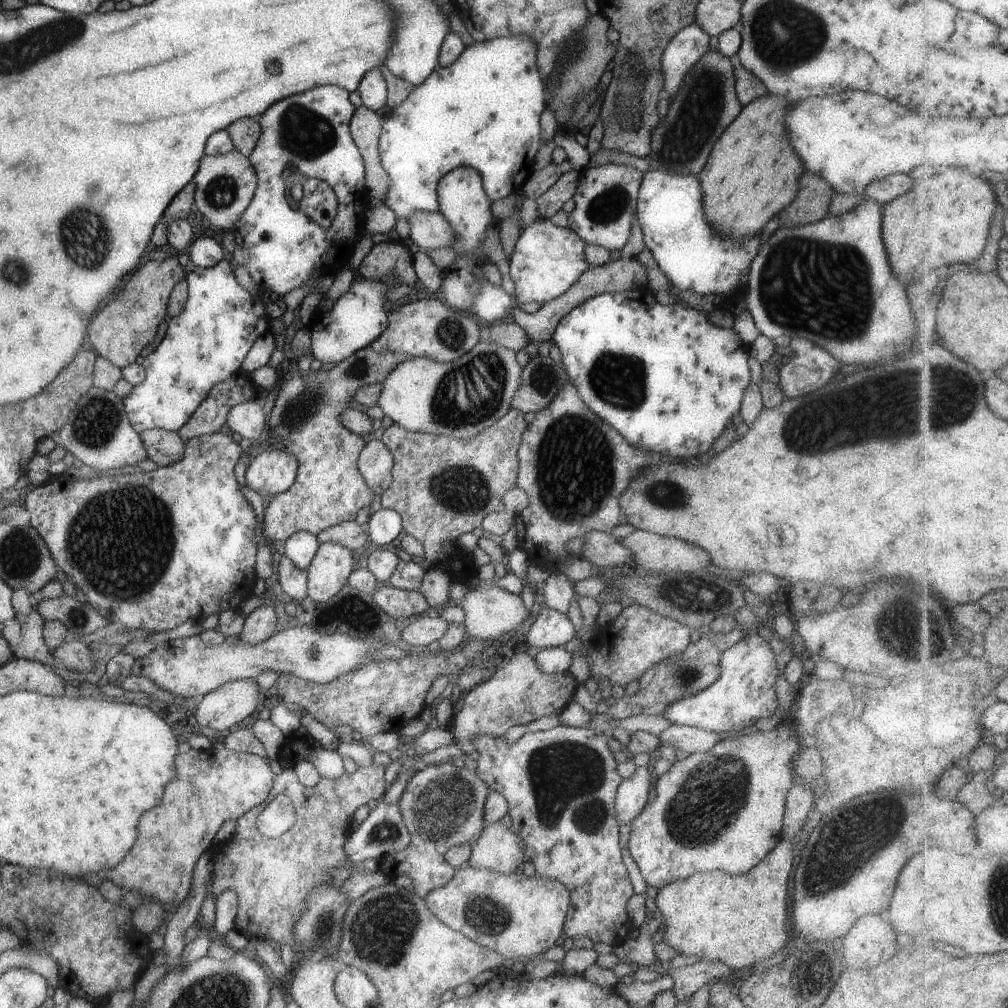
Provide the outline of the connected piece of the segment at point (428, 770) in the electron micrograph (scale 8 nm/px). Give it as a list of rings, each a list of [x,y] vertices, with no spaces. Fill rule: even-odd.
[[[445,760],[438,764],[431,764],[426,765],[424,768],[417,770],[408,780],[406,781],[406,786],[404,787],[404,792],[402,793],[402,796],[398,800],[398,804],[400,807],[400,812],[402,813],[404,822],[406,823],[406,826],[408,827],[408,830],[411,834],[411,841],[410,844],[403,850],[398,851],[394,855],[392,855],[390,858],[386,858],[379,862],[379,871],[385,872],[387,874],[390,874],[391,878],[395,878],[400,875],[404,875],[412,880],[412,892],[414,892],[418,897],[425,899],[430,891],[433,891],[437,887],[444,887],[448,882],[453,878],[455,875],[456,869],[448,864],[448,861],[445,860],[446,851],[449,850],[452,847],[457,847],[461,844],[474,844],[478,840],[478,837],[480,836],[480,833],[483,831],[483,828],[485,827],[484,821],[483,821],[483,812],[484,812],[484,803],[487,799],[487,796],[489,795],[490,790],[488,784],[484,782],[480,778],[480,775],[477,771],[471,771],[464,767],[458,768],[453,765],[452,760]]]

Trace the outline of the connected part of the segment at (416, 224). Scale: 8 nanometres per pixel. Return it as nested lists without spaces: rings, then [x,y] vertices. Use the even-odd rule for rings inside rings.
[[[414,211],[407,218],[411,238],[420,248],[434,250],[451,246],[455,233],[445,216],[438,212]]]

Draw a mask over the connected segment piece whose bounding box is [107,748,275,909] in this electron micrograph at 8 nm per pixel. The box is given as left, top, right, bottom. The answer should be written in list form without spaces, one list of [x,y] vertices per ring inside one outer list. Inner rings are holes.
[[[190,749],[175,756],[175,778],[164,787],[162,802],[140,818],[138,836],[124,860],[108,870],[107,878],[124,892],[134,890],[146,902],[157,902],[167,909],[182,902],[191,890],[191,878],[198,857],[213,846],[213,836],[225,821],[236,819],[251,808],[258,806],[270,792],[275,774],[269,759],[230,749]]]

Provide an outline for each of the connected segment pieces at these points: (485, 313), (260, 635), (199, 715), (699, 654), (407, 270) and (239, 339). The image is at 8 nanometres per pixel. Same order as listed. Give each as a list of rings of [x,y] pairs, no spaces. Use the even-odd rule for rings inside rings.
[[[488,280],[481,285],[481,291],[473,300],[471,310],[468,311],[482,322],[494,322],[502,320],[511,314],[512,300],[504,287],[495,286]]]
[[[274,603],[262,605],[251,612],[246,618],[243,631],[239,636],[240,643],[254,646],[268,640],[276,633],[276,612]]]
[[[253,679],[224,683],[203,696],[196,710],[196,720],[215,732],[226,730],[256,710],[258,694],[260,688]]]
[[[737,623],[730,632],[708,632],[702,635],[696,643],[690,643],[684,652],[661,660],[644,672],[639,678],[640,690],[632,696],[625,694],[619,699],[609,697],[606,700],[594,702],[584,684],[578,684],[573,700],[581,704],[588,712],[604,713],[615,719],[625,719],[632,715],[663,716],[664,709],[674,701],[695,695],[716,682],[721,675],[721,658],[724,651],[727,651],[728,647],[736,644],[742,637],[744,637],[744,632],[740,630]]]
[[[389,240],[375,244],[358,269],[358,277],[382,277],[386,273],[396,273],[401,284],[414,285],[417,280],[413,267],[414,254],[401,240]]]
[[[228,260],[211,267],[191,266],[185,279],[189,286],[185,309],[171,318],[160,344],[144,357],[144,380],[123,398],[126,416],[139,433],[146,429],[177,432],[217,382],[241,369],[256,339],[271,328],[265,305],[255,302],[238,283]]]

